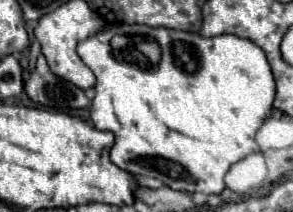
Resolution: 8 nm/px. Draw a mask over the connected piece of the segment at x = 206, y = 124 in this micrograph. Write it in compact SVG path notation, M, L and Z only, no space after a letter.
M117 25L81 41L77 53L97 77L91 121L97 129L115 135L109 159L119 169L155 177L175 191L219 195L225 191L223 179L229 167L251 153L259 153L255 133L271 117L275 81L263 49L253 41L235 35L201 37L163 27Z

